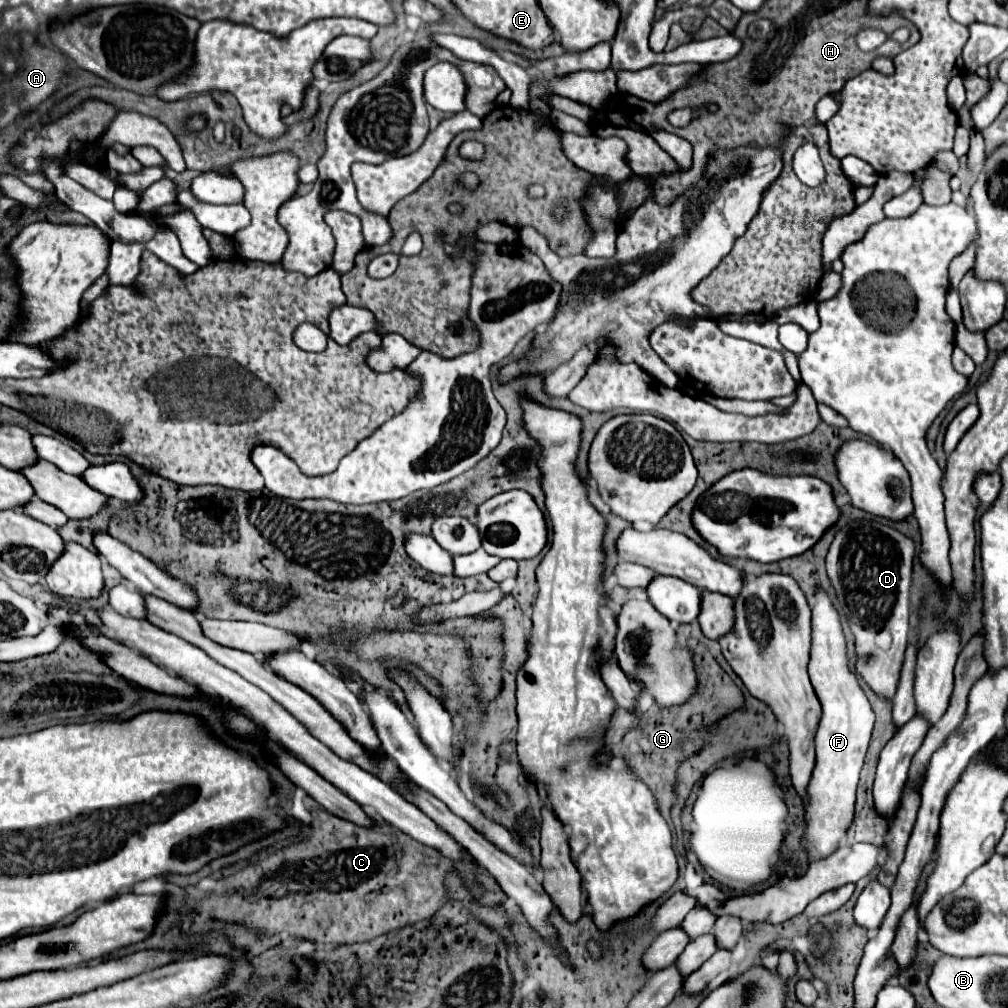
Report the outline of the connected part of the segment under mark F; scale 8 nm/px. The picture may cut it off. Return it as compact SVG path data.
M816 591L816 603L812 607L812 653L808 665L810 681L822 703L822 721L816 735L816 767L808 785L808 803L804 805L806 839L804 847L810 853L810 837L816 841L820 857L828 857L840 847L852 825L858 775L868 749L874 713L858 685L856 675L848 667L846 639L840 627L838 611L824 591Z

